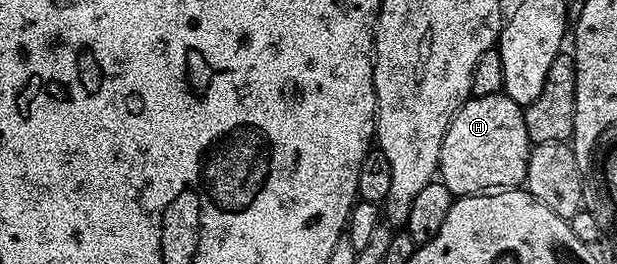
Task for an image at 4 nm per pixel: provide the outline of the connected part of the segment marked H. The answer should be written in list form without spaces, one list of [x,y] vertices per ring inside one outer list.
[[[494,93],[484,97],[470,96],[467,102],[453,115],[449,127],[445,131],[445,139],[441,143],[439,156],[438,180],[456,198],[482,193],[484,191],[498,191],[514,189],[522,186],[527,180],[527,164],[531,154],[531,140],[529,131],[525,131],[524,106],[509,99],[506,93]]]

